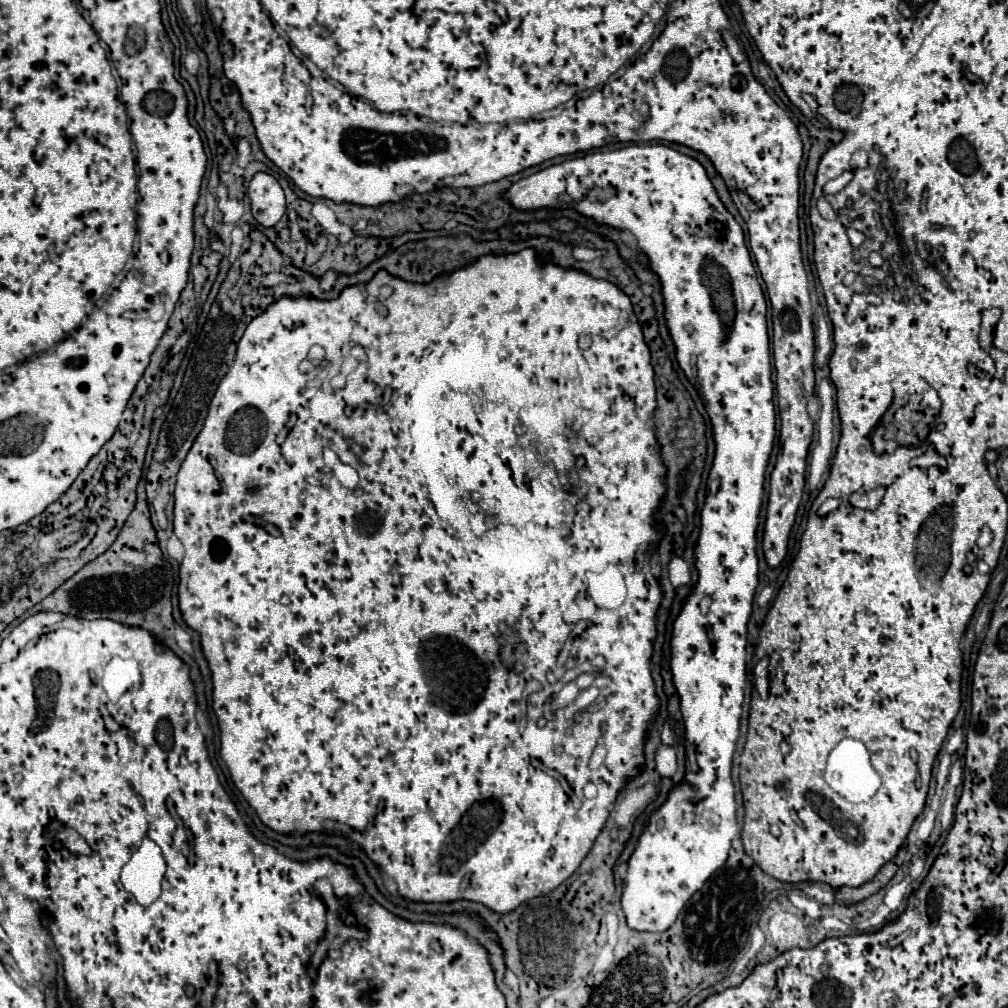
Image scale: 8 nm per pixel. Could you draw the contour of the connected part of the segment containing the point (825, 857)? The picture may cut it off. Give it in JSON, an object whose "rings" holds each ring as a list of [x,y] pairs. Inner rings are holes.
{"rings":[[[841,504],[835,512],[827,516],[811,514],[805,534],[801,538],[801,548],[797,558],[791,564],[789,576],[785,584],[781,586],[771,612],[767,612],[765,622],[761,626],[761,634],[757,640],[755,656],[763,658],[769,656],[769,698],[753,698],[751,700],[751,714],[749,714],[749,730],[747,730],[747,742],[745,750],[741,754],[741,792],[743,792],[743,804],[745,804],[745,822],[743,822],[743,846],[745,852],[755,860],[755,864],[769,876],[799,884],[799,882],[825,882],[833,888],[841,886],[861,886],[879,872],[881,866],[891,862],[901,844],[905,842],[915,818],[921,814],[925,806],[925,798],[929,792],[931,782],[931,770],[933,762],[941,750],[941,744],[949,732],[951,722],[955,720],[959,706],[961,706],[961,638],[967,628],[969,618],[975,612],[977,602],[983,598],[989,584],[989,576],[979,574],[973,570],[971,576],[959,576],[959,568],[951,568],[943,580],[935,580],[935,584],[919,584],[919,562],[915,562],[915,532],[903,532],[899,528],[899,512],[891,512],[887,504],[879,504],[877,510],[861,510],[853,508],[851,504]],[[843,738],[857,738],[867,744],[871,756],[871,764],[877,770],[877,774],[883,778],[881,788],[875,792],[875,796],[869,802],[863,802],[859,806],[847,802],[843,796],[831,790],[831,786],[823,780],[827,756],[833,750],[833,746]],[[781,742],[787,742],[791,746],[789,754],[781,752]]]}

